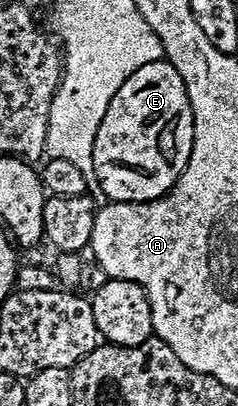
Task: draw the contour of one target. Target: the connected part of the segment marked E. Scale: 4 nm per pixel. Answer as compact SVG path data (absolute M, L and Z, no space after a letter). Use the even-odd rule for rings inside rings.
M165 58L140 65L140 69L136 69L136 73L132 73L132 77L128 77L120 89L116 89L116 97L112 97L108 113L104 113L100 129L96 129L92 149L93 178L98 178L103 193L107 195L105 198L115 203L147 203L159 199L170 190L188 165L193 140L194 114L180 73L176 73L174 66Z

